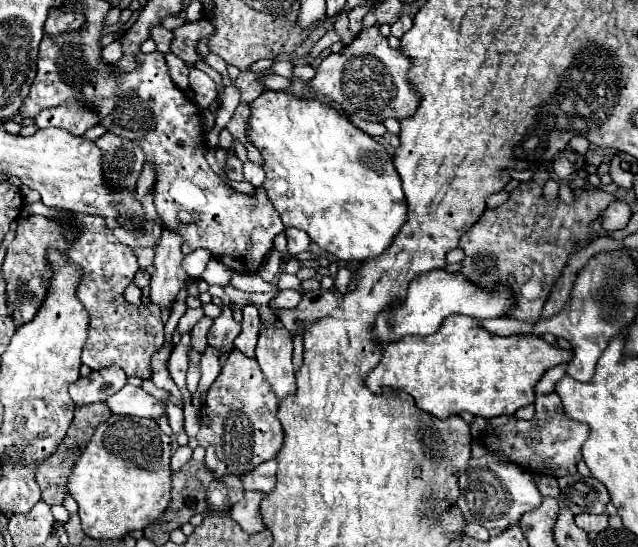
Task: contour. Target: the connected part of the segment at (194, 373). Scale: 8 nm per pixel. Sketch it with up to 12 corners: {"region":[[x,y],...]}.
{"region":[[188,368],[186,388],[188,392],[196,392],[200,382],[200,368]]}

